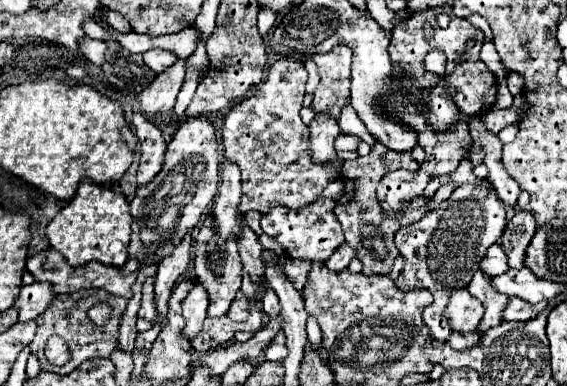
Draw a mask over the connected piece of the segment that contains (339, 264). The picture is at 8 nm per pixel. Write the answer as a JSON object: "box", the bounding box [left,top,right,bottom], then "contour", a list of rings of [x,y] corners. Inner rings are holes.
{"box":[325,244,355,272],"contour":[[[343,244],[335,254],[331,256],[326,262],[325,265],[329,266],[331,272],[341,272],[349,266],[349,262],[355,258],[355,250],[349,248],[347,244]]]}

